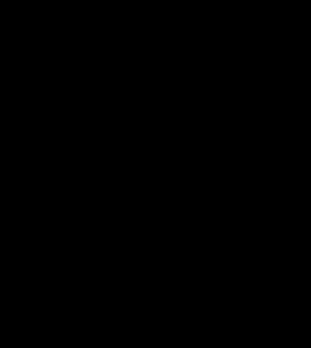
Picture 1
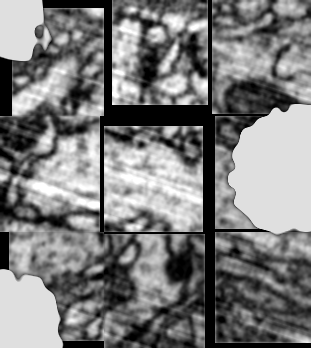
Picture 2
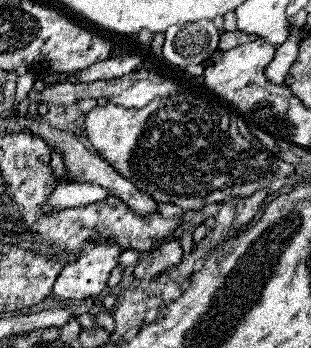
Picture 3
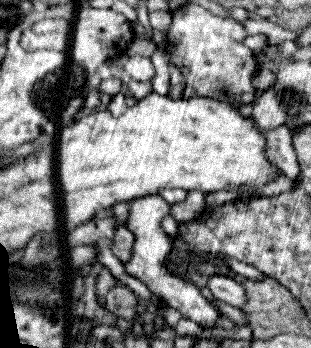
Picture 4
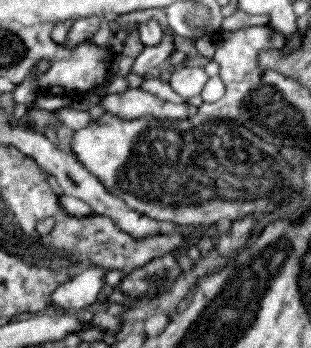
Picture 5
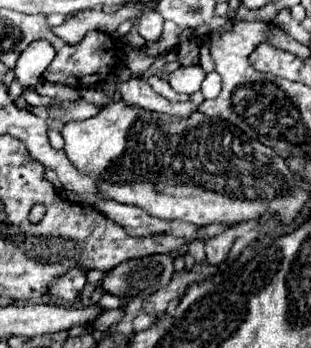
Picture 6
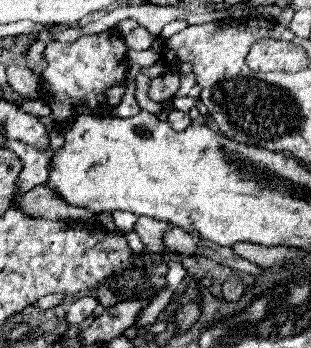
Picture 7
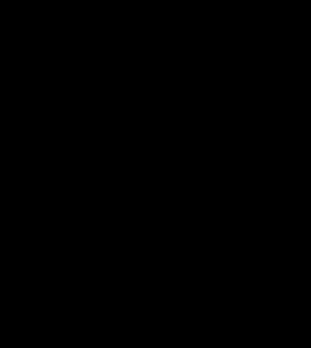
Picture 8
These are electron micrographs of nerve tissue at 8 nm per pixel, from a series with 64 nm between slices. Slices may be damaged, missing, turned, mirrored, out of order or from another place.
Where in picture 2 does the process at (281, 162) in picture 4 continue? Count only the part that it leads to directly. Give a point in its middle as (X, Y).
(12, 197)

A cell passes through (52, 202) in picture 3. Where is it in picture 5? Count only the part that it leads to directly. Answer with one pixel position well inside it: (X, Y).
(75, 209)

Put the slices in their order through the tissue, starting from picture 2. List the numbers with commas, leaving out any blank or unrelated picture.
2, 4, 7, 6, 5, 3

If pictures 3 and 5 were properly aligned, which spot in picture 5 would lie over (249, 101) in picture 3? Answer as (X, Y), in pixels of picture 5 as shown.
(255, 88)

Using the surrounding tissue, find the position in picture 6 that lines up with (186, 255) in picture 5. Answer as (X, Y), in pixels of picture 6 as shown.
(176, 250)

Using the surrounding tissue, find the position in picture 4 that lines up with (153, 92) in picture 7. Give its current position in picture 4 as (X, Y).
(143, 72)

